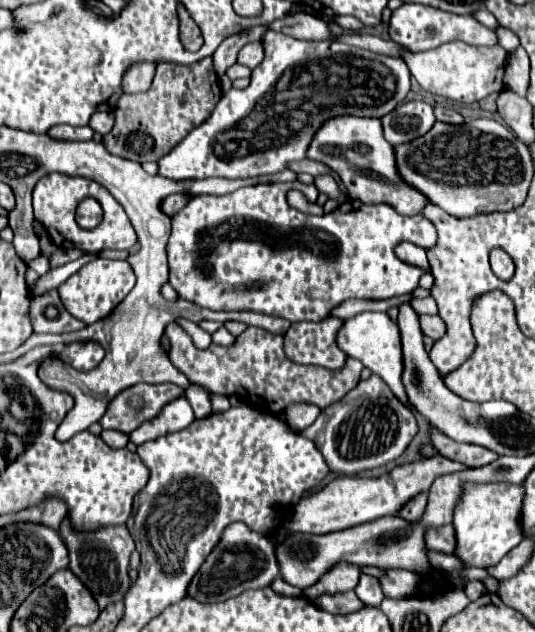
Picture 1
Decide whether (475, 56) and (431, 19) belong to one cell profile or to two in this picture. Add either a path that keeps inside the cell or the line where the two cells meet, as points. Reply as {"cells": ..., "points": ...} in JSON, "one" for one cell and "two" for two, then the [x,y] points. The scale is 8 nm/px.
{"cells":"two","points":[[408,52],[430,51],[451,41],[477,43],[480,46],[495,46],[498,44]]}

